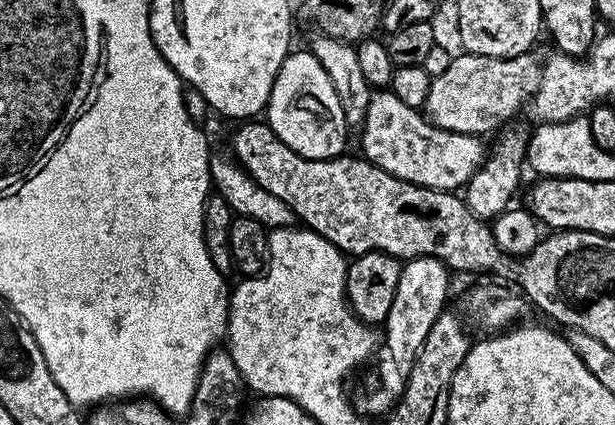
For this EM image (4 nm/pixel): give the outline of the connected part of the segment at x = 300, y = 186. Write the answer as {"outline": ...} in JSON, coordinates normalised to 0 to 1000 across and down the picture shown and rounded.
{"outline":[[[398,282],[387,296],[392,299],[380,311],[379,346],[376,346],[376,360],[385,374],[385,384],[418,426],[421,442],[434,442],[434,452],[441,452],[441,461],[454,461],[454,471],[460,471],[467,480],[467,489],[473,489],[478,515],[491,534],[509,541],[519,555],[530,560],[538,574],[545,574],[551,581],[556,598],[579,602],[615,588],[654,612],[667,607],[712,607],[737,640],[743,640],[743,635],[803,635],[808,645],[821,645],[833,631],[836,609],[808,579],[797,525],[787,513],[774,513],[766,499],[763,482],[758,480],[754,464],[728,447],[702,447],[693,438],[676,438],[667,428],[649,424],[642,414],[636,414],[636,405],[623,405],[623,395],[616,395],[608,381],[598,381],[592,367],[579,367],[580,372],[561,372],[563,367],[550,367],[546,372],[494,372],[491,362],[483,362],[473,348],[467,348],[467,339],[460,339],[460,329],[454,329],[454,320],[447,320],[447,311],[439,301],[436,285],[431,282]]]}

